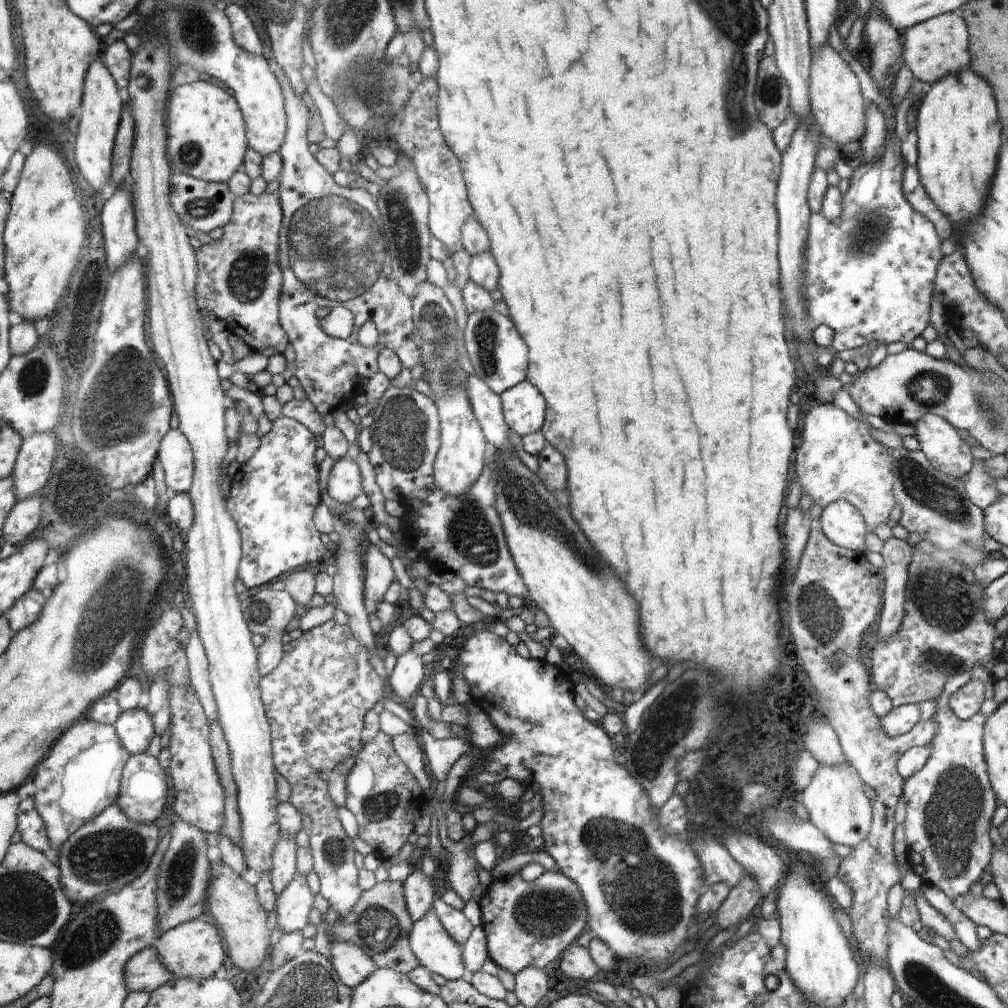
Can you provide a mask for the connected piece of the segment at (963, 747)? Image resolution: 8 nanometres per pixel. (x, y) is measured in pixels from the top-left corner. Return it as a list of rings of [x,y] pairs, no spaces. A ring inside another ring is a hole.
[[[978,664],[977,667],[954,672],[941,696],[936,699],[938,710],[933,716],[936,736],[929,744],[932,748],[930,757],[923,768],[904,782],[907,804],[902,826],[910,869],[922,879],[923,884],[940,888],[954,902],[965,896],[974,882],[980,881],[993,859],[988,828],[999,804],[990,786],[989,770],[984,761],[985,724],[998,708],[994,700],[996,681],[991,676],[991,665]],[[974,678],[984,684],[984,701],[972,718],[959,720],[950,709],[950,696]]]

